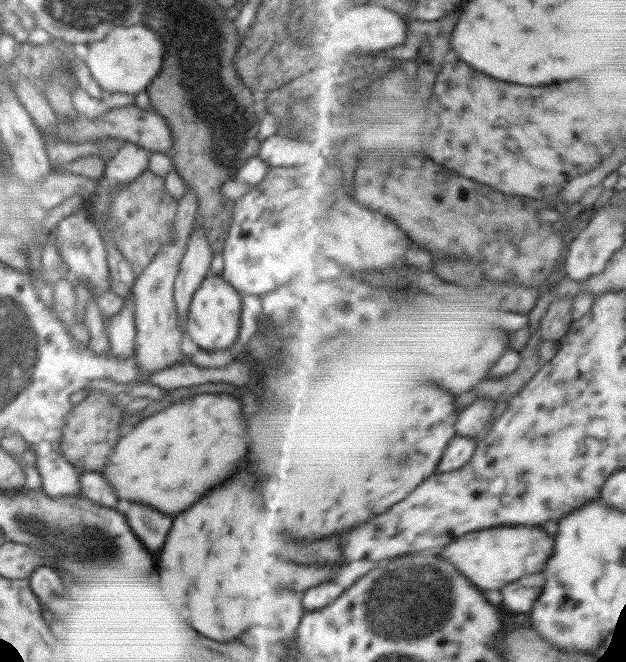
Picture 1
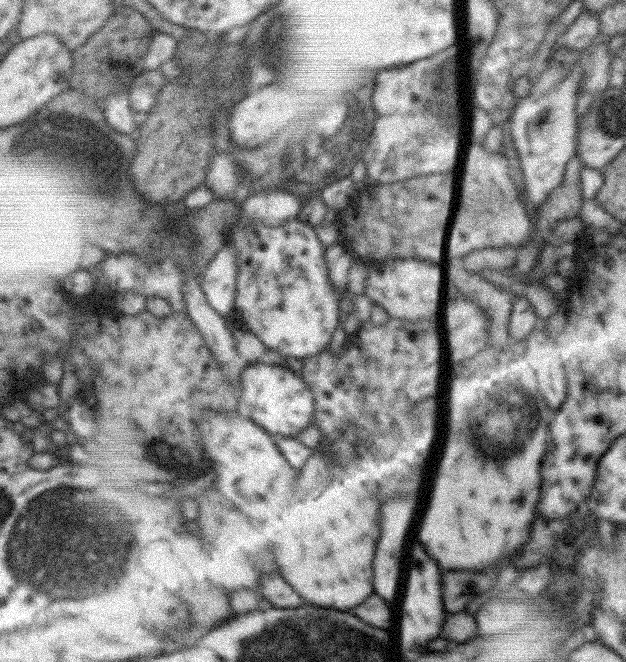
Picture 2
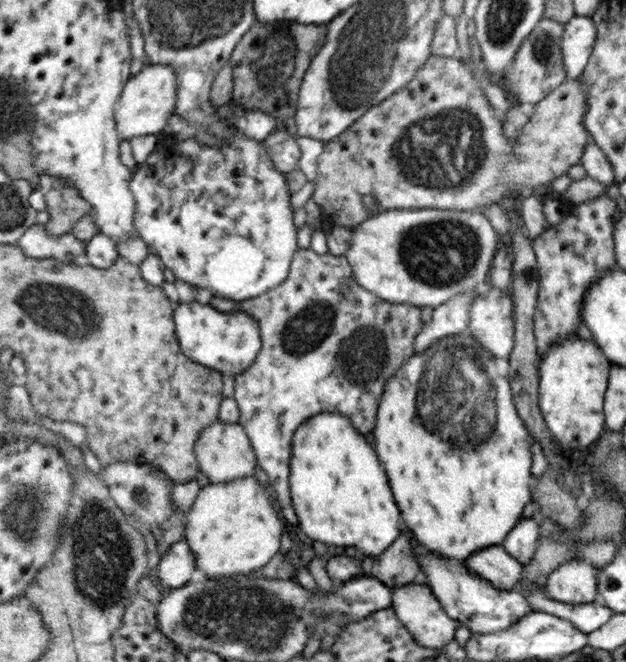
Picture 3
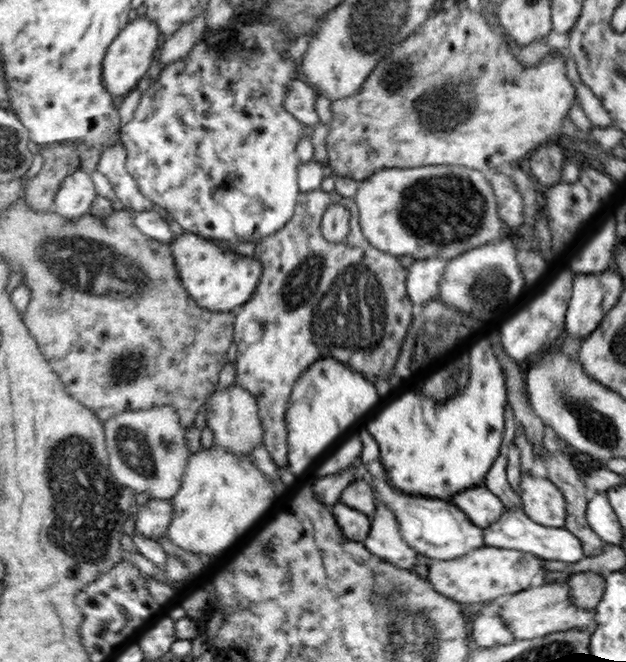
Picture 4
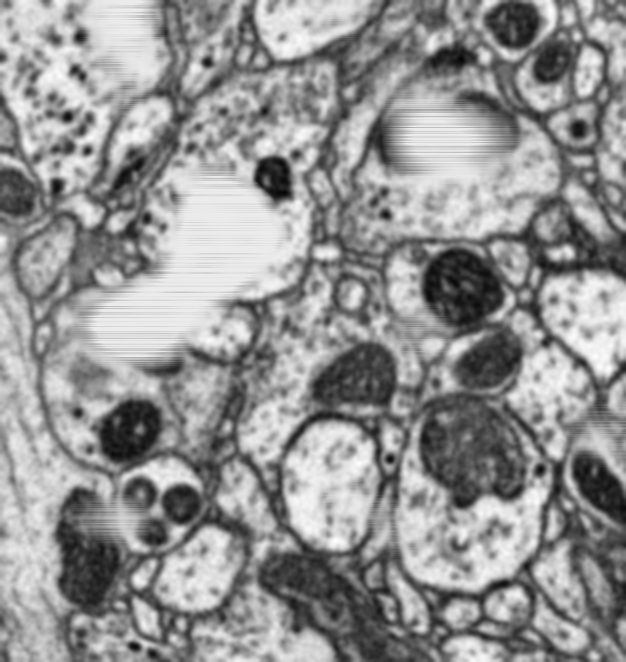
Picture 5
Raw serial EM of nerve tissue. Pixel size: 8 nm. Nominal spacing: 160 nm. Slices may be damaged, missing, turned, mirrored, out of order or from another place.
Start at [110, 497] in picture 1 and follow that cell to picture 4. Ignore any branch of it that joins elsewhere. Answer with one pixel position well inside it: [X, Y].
[153, 521]

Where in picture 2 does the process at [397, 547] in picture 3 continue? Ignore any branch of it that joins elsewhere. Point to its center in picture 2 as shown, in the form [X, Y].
[460, 587]

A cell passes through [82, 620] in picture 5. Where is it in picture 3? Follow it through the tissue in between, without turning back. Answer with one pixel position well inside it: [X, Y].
[147, 661]

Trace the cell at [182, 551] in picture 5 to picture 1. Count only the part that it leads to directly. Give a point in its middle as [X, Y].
[168, 459]

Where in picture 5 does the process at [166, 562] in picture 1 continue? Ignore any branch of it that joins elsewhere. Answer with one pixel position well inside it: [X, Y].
[330, 479]

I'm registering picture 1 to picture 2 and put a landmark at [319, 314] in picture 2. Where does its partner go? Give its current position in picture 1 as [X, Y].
[287, 253]

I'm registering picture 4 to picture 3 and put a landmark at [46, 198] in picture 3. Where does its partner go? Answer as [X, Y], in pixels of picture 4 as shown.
[43, 145]

